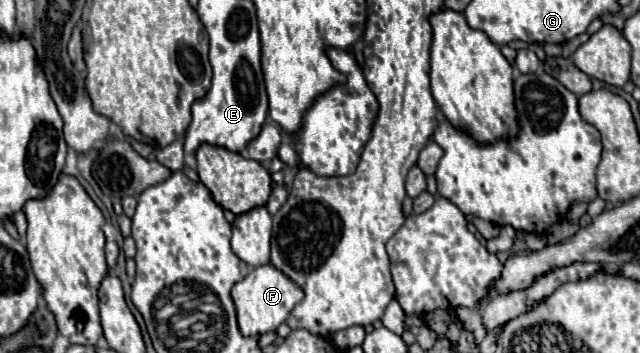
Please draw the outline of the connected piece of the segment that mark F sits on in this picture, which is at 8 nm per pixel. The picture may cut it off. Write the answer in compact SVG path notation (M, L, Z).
M263 264L261 268L253 268L241 282L237 282L231 290L231 296L237 306L239 330L245 336L251 336L277 330L287 320L293 306L303 300L303 290L299 288L299 284L289 280L281 270L273 268L273 264Z

